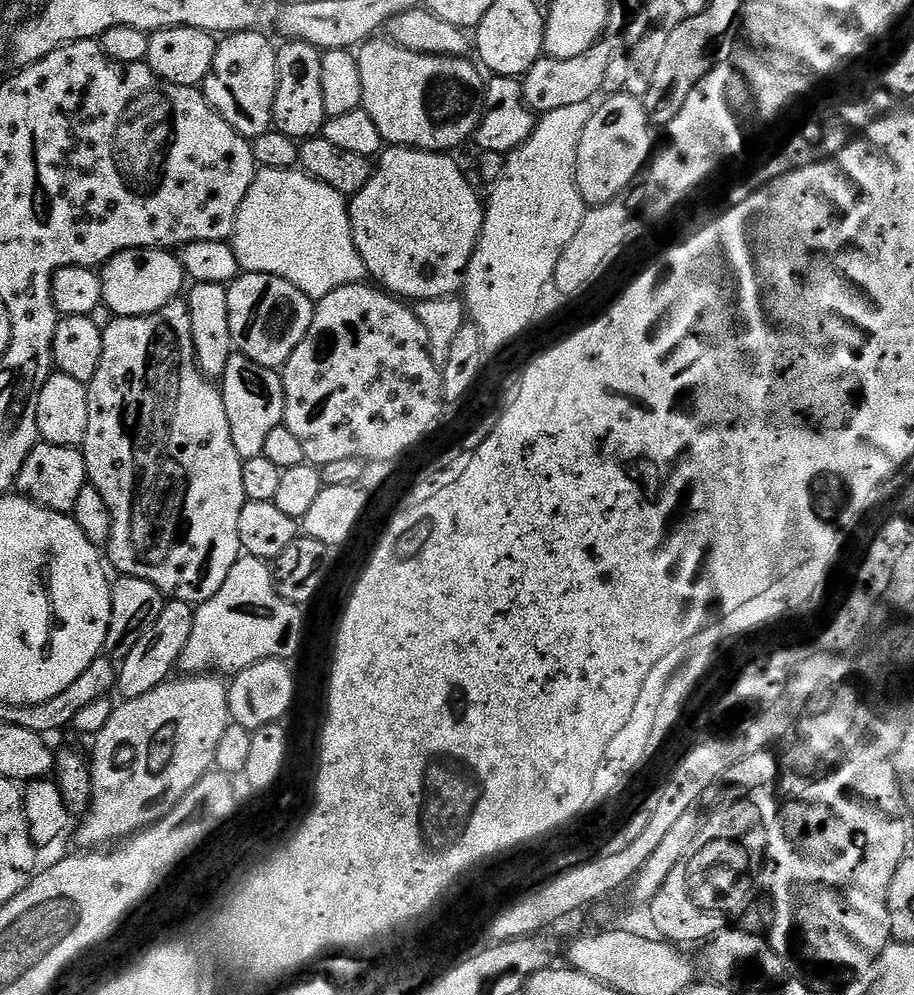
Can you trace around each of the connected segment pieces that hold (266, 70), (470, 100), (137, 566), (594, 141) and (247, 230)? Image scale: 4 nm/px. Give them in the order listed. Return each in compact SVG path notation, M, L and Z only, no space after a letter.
M260 30L234 32L225 35L216 45L214 62L210 74L204 79L204 97L216 113L240 136L255 138L266 134L272 128L272 111L276 97L275 43L271 44Z
M373 38L358 48L362 74L362 107L374 118L385 145L422 148L426 152L455 153L471 141L480 125L486 83L475 63L459 56L434 56L411 47L399 48Z
M177 298L171 300L165 308L158 310L149 316L122 316L119 318L109 319L109 324L103 325L104 337L102 338L102 362L98 362L98 374L94 374L94 378L87 384L88 386L88 405L90 406L90 418L86 422L86 434L84 435L84 443L82 451L84 461L86 462L86 470L91 487L98 490L98 494L102 494L102 498L106 498L106 506L110 506L110 518L112 519L112 533L106 545L106 560L109 565L112 564L115 570L122 576L133 576L134 578L146 578L146 582L150 582L154 586L158 586L158 590L164 593L165 597L181 600L193 606L205 604L210 598L214 598L214 594L218 594L218 590L222 590L222 582L226 582L226 574L230 574L230 566L234 566L236 559L242 555L240 539L238 538L238 514L242 514L242 506L246 503L244 499L244 491L242 490L242 466L245 460L250 458L258 458L264 455L264 447L266 446L266 437L280 424L284 423L284 381L281 373L275 368L267 368L266 366L258 366L258 362L254 362L250 358L233 354L229 358L228 364L225 366L225 372L222 377L224 383L224 396L215 388L216 384L201 372L195 356L194 339L191 337L191 320L188 313L188 305L183 299Z
M623 91L600 102L600 108L598 104L590 122L586 122L586 130L582 130L576 159L576 185L588 206L605 204L628 191L654 155L654 127L648 121L641 97Z
M296 168L257 171L246 198L242 198L230 243L244 272L286 278L314 302L368 276L354 246L348 200L334 186L326 186Z

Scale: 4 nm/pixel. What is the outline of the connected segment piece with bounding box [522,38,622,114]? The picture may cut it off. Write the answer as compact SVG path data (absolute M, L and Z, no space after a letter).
M601 38L590 50L577 54L575 58L556 60L552 56L541 56L534 66L522 78L522 94L526 106L533 114L543 114L550 110L559 110L562 106L574 106L578 102L589 102L592 96L599 97L602 82L606 79L606 70L622 48L616 38Z

